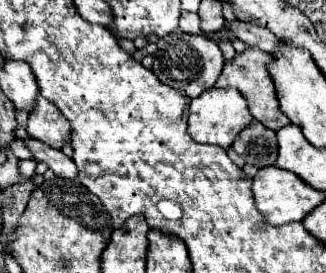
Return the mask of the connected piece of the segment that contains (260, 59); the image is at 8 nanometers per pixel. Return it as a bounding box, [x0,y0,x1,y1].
[214,47,290,131]

